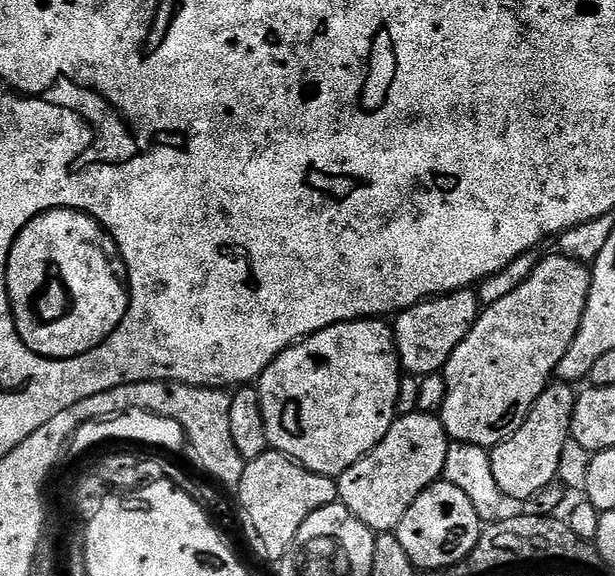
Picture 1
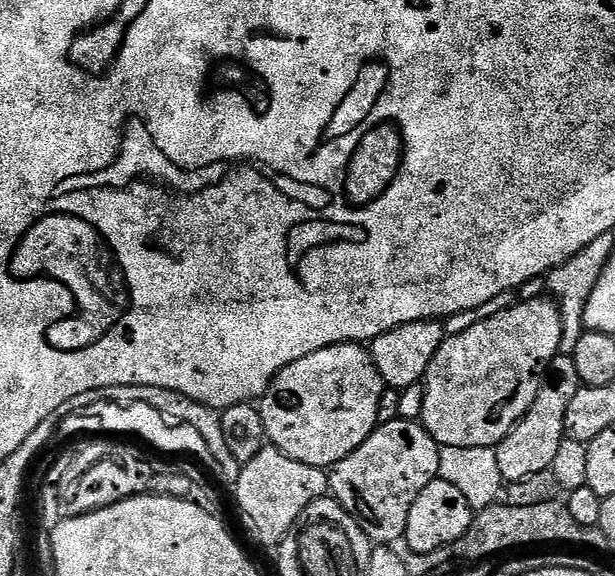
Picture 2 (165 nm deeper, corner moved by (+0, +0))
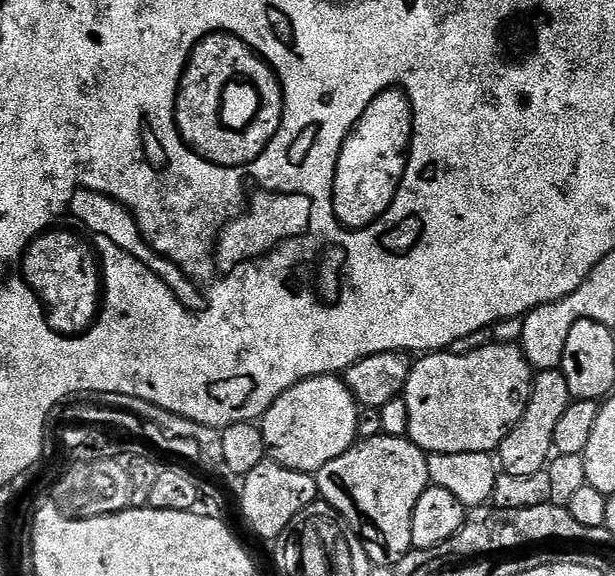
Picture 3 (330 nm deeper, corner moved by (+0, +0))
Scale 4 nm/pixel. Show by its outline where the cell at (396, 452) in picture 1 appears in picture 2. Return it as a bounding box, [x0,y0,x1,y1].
[328,419,440,545]

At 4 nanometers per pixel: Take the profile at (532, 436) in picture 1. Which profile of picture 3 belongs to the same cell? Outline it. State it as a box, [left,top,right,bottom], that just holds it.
[498,370,573,476]

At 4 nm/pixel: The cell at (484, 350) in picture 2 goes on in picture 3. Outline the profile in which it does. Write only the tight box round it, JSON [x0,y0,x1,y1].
[402,343,534,454]

